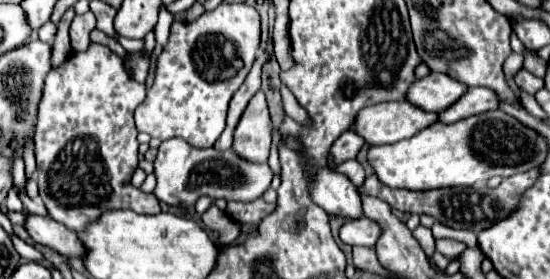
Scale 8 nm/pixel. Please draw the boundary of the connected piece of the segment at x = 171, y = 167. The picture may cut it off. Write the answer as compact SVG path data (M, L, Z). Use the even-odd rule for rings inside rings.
M171 138L161 142L159 154L155 158L155 176L157 176L157 188L153 194L169 204L179 208L191 208L201 196L209 196L213 200L237 200L237 202L253 202L263 196L263 192L269 188L273 170L269 164L257 164L249 162L241 156L237 156L233 150L217 150L217 148L193 148L181 138Z

